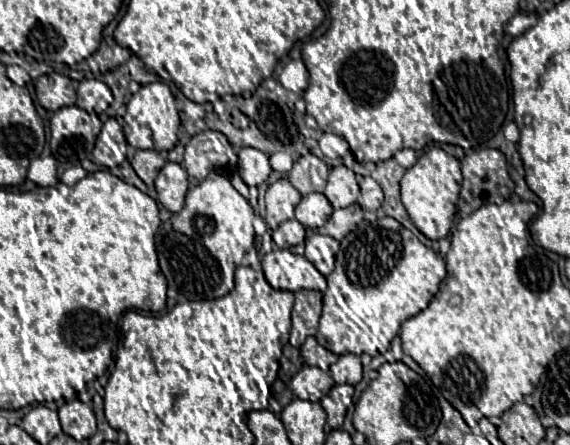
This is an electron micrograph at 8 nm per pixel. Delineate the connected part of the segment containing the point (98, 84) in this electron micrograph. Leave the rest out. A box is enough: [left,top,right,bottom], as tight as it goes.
[76,79,114,114]

